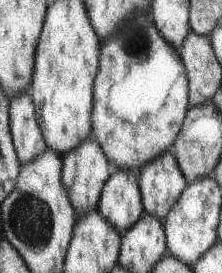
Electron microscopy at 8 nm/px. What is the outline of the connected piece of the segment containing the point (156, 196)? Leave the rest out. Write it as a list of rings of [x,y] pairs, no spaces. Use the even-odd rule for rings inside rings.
[[[171,150],[157,155],[139,172],[138,188],[144,212],[162,220],[185,186],[185,178]]]

